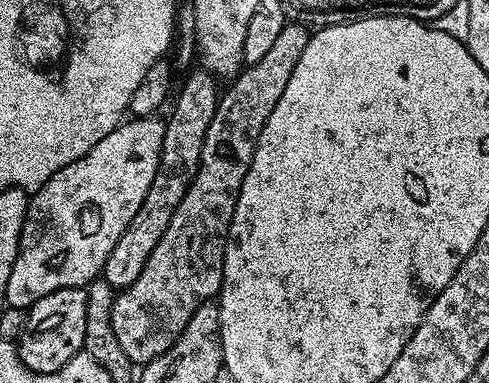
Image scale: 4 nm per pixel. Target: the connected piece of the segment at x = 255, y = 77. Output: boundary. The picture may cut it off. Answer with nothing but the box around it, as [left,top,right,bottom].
[112,21,310,365]

